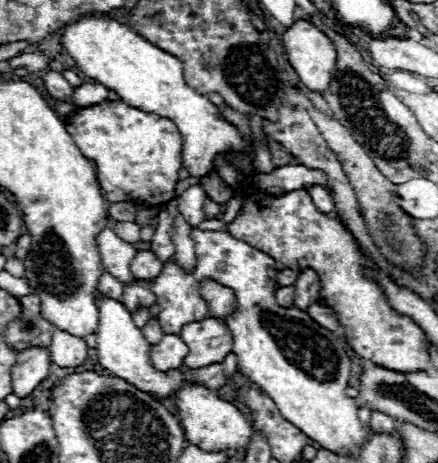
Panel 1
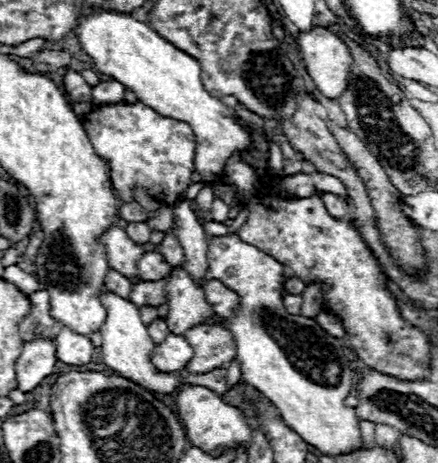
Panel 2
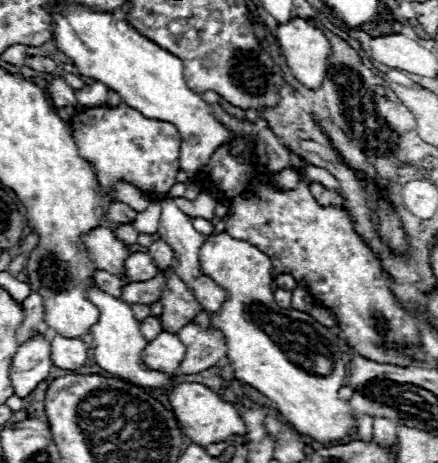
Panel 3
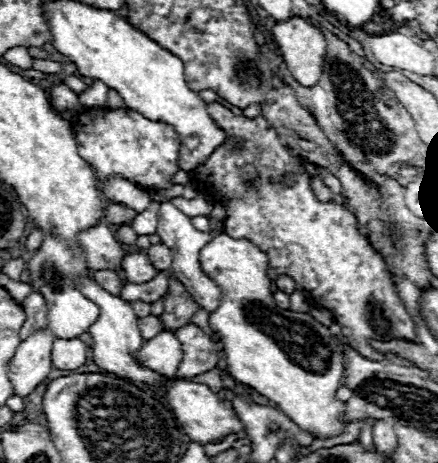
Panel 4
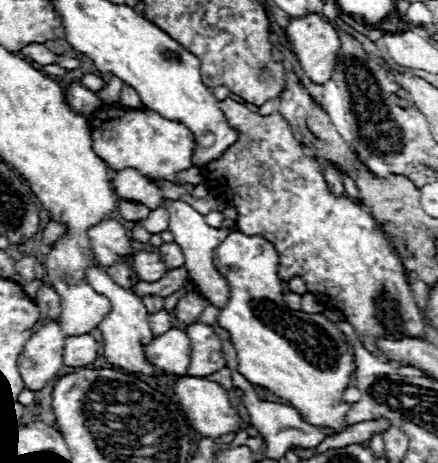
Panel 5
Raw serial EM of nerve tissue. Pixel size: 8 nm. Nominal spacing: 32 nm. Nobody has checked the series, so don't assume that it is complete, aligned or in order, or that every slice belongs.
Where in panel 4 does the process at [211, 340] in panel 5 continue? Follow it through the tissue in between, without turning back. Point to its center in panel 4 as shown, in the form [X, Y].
[199, 352]

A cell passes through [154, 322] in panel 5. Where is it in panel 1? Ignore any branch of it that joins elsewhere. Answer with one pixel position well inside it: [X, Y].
[152, 331]

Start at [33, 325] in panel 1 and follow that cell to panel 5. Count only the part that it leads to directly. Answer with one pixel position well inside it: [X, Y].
[47, 300]

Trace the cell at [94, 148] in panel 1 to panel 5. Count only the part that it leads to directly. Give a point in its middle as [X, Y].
[128, 138]

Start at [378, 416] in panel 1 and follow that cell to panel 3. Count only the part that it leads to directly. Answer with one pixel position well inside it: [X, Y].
[384, 429]

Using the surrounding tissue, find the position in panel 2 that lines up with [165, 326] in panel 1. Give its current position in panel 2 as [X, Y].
[172, 327]

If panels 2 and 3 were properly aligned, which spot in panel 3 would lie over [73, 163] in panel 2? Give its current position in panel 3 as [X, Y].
[59, 166]

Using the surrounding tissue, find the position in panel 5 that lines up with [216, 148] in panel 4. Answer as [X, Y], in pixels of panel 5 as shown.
[231, 146]

